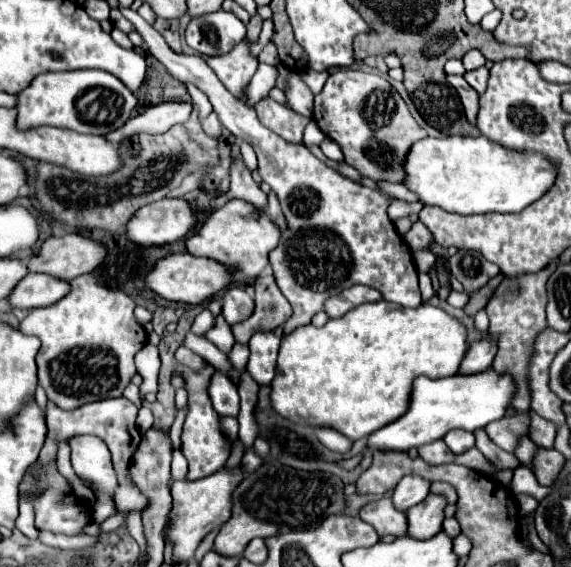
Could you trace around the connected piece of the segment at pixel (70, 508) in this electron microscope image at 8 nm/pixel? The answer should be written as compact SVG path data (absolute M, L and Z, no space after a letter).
M37 461L29 469L39 472L38 480L43 485L43 491L39 495L28 495L28 499L33 503L35 509L35 527L39 531L51 531L51 533L65 533L65 535L81 535L83 529L91 523L91 511L83 501L75 503L65 503L69 497L69 481L57 471L57 463L51 462L39 468Z

